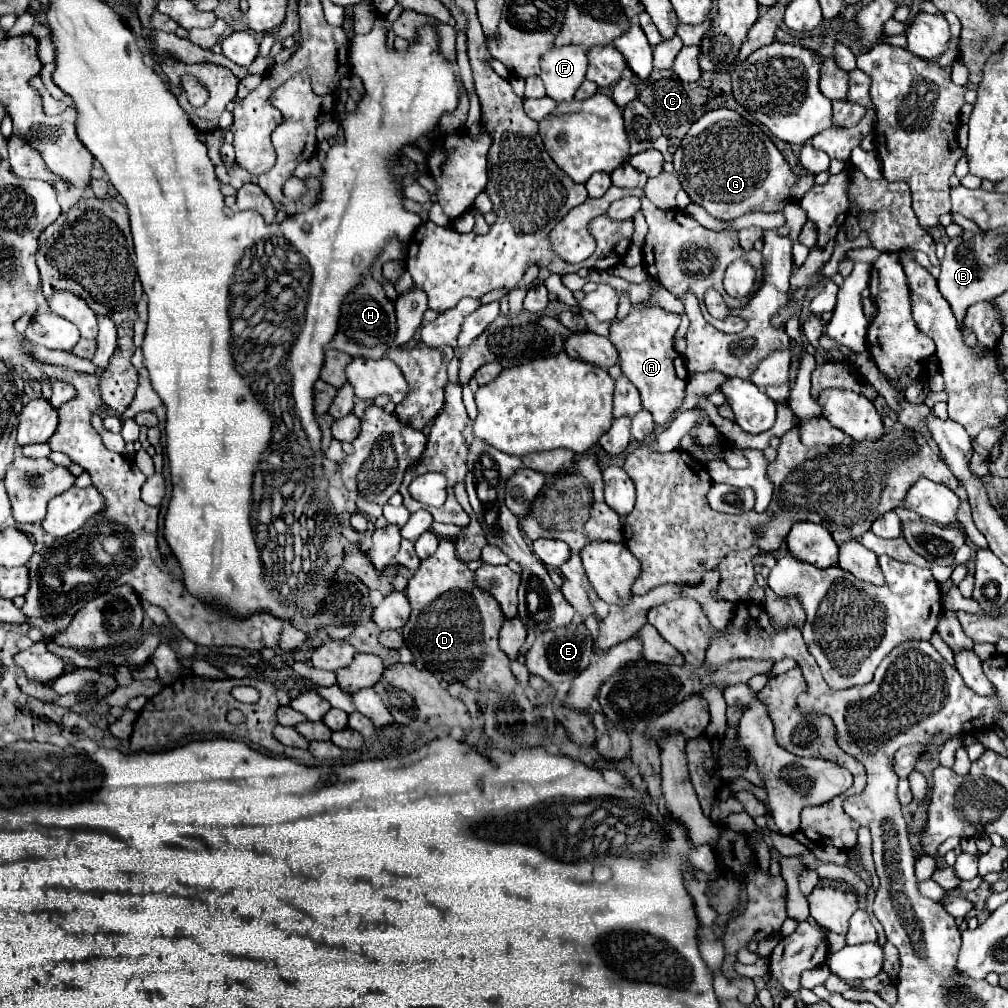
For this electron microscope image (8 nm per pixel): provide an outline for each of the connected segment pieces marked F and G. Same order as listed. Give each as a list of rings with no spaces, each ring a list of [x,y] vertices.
[[[561,46],[541,56],[541,80],[547,96],[555,102],[571,102],[585,80],[587,50],[581,46]]]
[[[717,108],[707,114],[703,114],[685,134],[685,140],[681,140],[677,152],[675,152],[675,172],[679,176],[679,182],[683,190],[689,194],[689,198],[703,206],[713,218],[731,222],[743,214],[749,212],[779,212],[789,204],[791,200],[791,186],[797,182],[797,176],[791,172],[791,166],[781,156],[781,152],[775,148],[771,138],[751,122],[747,122],[741,114],[729,110],[729,108]]]

